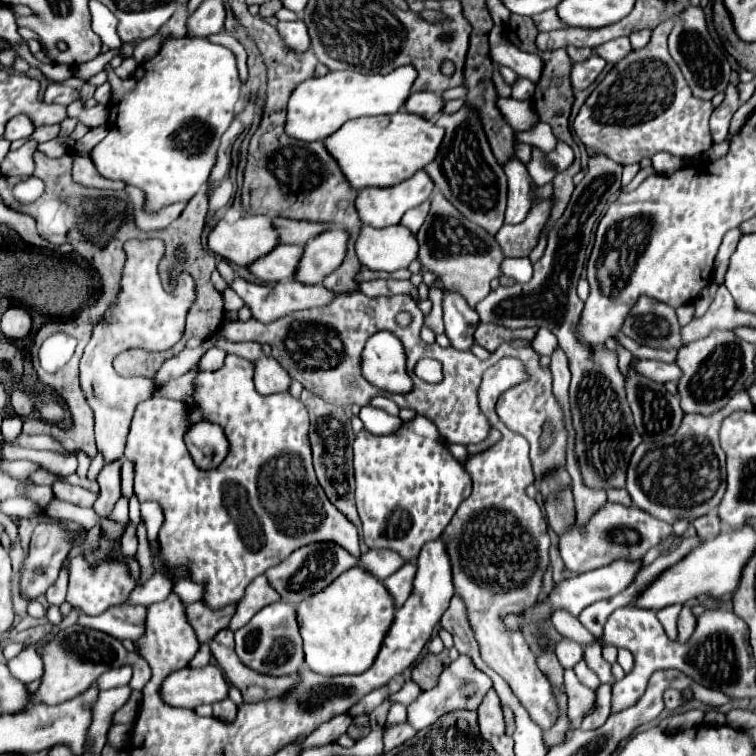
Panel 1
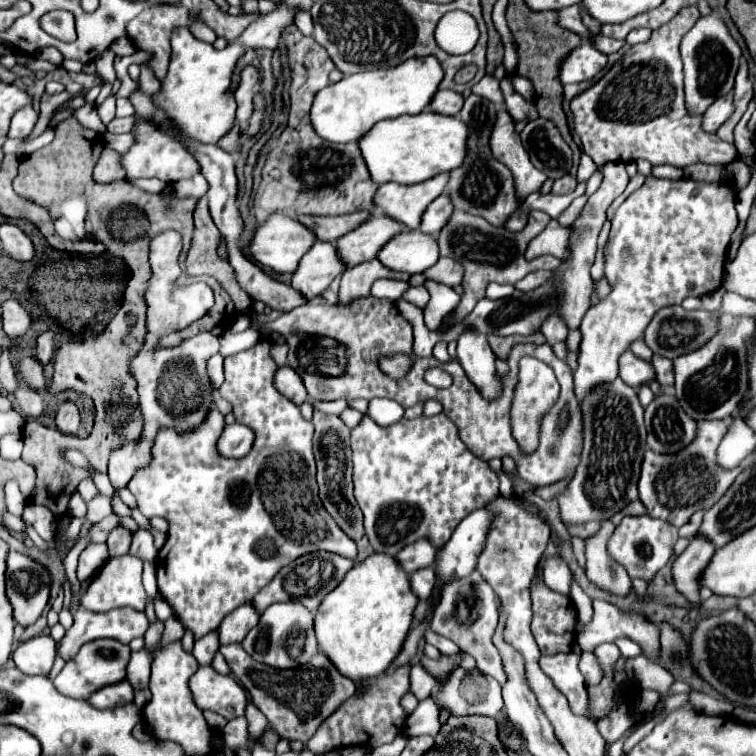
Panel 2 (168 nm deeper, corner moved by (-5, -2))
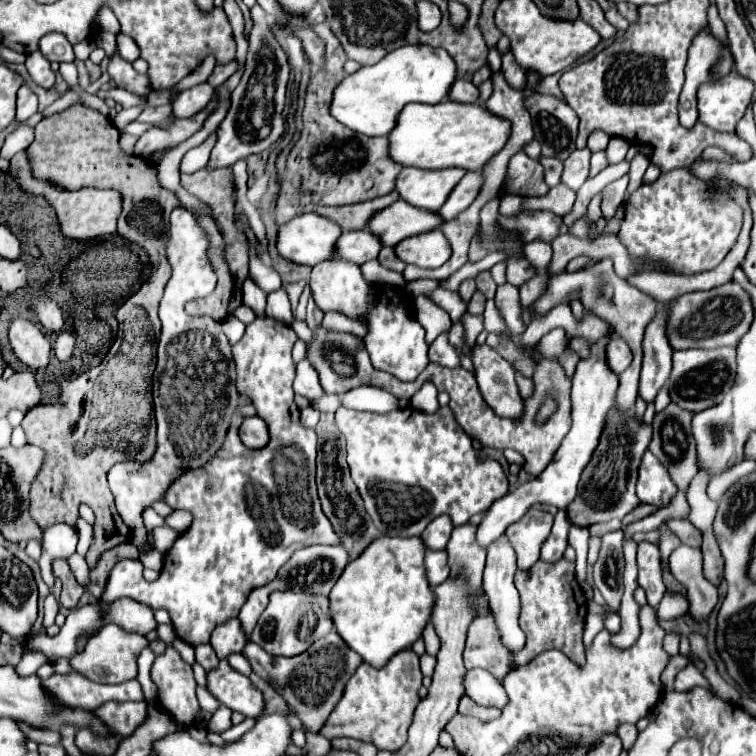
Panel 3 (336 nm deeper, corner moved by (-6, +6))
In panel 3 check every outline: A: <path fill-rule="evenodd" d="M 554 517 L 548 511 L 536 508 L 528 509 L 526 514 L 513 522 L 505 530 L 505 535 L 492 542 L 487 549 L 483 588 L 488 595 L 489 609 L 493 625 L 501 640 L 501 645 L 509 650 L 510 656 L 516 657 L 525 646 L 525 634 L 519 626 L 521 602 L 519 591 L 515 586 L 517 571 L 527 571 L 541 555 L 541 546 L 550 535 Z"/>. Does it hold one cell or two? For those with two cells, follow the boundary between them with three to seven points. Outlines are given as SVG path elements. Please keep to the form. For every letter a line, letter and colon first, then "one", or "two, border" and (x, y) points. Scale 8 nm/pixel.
A: two, border (505, 535), (514, 551), (516, 566), (519, 570)

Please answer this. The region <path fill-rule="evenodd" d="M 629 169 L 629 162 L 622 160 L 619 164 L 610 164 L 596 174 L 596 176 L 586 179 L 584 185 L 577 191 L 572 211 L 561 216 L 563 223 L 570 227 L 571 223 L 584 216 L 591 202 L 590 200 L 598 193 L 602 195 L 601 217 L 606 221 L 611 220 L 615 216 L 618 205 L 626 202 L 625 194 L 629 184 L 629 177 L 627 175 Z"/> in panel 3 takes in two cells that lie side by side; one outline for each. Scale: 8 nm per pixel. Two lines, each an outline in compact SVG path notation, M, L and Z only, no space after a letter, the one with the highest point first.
M622 160L619 164L608 165L604 170L600 171L596 176L586 179L584 185L577 191L577 197L573 204L572 211L562 217L563 223L570 227L577 219L586 214L586 209L598 193L601 193L606 186L614 182L617 178L627 175L630 164L626 160Z
M625 175L617 178L602 190L601 217L604 218L604 220L611 220L611 218L615 216L618 205L626 202L625 194L627 193L628 184L629 177Z

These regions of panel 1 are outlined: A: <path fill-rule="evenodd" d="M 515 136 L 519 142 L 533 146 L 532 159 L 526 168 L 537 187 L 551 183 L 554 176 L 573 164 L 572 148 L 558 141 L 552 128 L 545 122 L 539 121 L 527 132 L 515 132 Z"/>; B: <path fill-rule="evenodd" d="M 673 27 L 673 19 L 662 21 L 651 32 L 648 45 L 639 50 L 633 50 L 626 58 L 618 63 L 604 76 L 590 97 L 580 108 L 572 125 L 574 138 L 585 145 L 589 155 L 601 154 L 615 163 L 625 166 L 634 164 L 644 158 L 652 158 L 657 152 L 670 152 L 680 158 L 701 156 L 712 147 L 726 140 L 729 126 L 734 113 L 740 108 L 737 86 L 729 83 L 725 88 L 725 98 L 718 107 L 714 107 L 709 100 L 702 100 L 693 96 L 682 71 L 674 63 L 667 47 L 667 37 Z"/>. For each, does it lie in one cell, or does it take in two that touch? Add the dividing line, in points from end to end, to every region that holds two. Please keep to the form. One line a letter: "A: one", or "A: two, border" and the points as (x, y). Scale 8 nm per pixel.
A: two, border (559, 141), (551, 151), (545, 152), (538, 147), (533, 147)
B: two, border (715, 107), (708, 119), (708, 128), (713, 143)

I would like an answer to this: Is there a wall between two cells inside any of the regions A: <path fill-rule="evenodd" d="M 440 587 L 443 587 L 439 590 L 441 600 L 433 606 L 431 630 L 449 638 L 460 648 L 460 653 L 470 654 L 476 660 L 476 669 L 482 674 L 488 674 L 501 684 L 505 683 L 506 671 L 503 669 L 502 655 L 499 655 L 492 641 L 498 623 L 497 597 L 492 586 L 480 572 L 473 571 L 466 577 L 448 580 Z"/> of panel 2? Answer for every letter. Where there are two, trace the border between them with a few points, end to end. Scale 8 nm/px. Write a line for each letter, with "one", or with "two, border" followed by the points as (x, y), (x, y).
A: one

